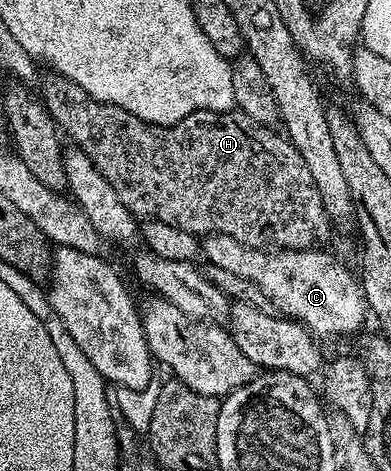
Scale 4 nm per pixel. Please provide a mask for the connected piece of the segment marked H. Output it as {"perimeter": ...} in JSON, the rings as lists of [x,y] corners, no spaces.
{"perimeter":[[[49,75],[49,78],[41,85],[39,97],[45,104],[45,110],[56,121],[58,130],[68,140],[70,137],[73,140],[70,142],[76,148],[83,150],[87,155],[87,159],[91,159],[91,163],[95,163],[95,167],[99,167],[99,175],[103,175],[103,179],[107,179],[107,183],[111,183],[111,187],[115,187],[115,195],[119,195],[119,199],[123,199],[123,207],[130,209],[134,217],[138,219],[162,221],[170,224],[171,227],[181,228],[185,232],[196,235],[222,233],[239,243],[250,245],[252,249],[263,249],[266,251],[272,249],[312,249],[314,246],[324,246],[324,241],[329,237],[331,219],[325,213],[323,199],[319,199],[319,187],[315,187],[315,179],[311,179],[311,171],[307,171],[307,163],[303,163],[303,155],[299,155],[299,151],[295,151],[295,147],[289,142],[288,137],[274,131],[268,125],[255,123],[243,112],[215,113],[211,110],[203,109],[195,113],[186,113],[181,121],[152,125],[135,115],[131,115],[131,111],[123,111],[123,107],[109,105],[106,101],[96,101],[94,97],[87,95],[87,91],[83,91],[83,87],[71,83],[60,75]]]}

